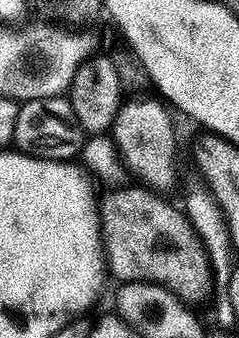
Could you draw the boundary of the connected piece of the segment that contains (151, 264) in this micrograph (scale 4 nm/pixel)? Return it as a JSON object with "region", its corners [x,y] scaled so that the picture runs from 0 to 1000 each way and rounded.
{"region":[[[540,541],[527,559],[490,559],[439,586],[418,586],[402,609],[406,663],[414,669],[414,716],[431,740],[431,763],[460,822],[494,820],[494,834],[640,831],[778,896],[812,896],[883,855],[874,817],[874,769],[858,760],[858,737],[795,672],[787,651],[753,615],[720,618],[653,568],[628,565],[586,544]]]}

